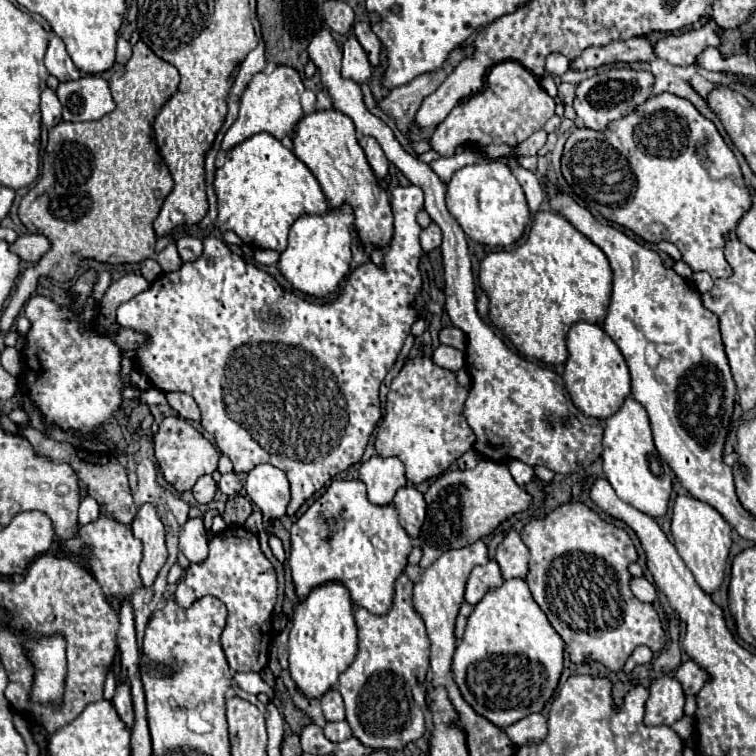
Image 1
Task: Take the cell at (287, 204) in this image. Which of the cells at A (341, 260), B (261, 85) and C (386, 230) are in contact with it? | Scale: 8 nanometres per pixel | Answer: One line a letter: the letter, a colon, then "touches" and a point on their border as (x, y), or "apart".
A: touches (294, 222)
B: touches (253, 135)
C: touches (313, 175)

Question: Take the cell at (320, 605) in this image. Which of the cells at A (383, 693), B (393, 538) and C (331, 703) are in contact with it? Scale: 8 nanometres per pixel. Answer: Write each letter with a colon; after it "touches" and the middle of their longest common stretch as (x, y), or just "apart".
A: touches (357, 643)
B: touches (329, 581)
C: touches (328, 690)

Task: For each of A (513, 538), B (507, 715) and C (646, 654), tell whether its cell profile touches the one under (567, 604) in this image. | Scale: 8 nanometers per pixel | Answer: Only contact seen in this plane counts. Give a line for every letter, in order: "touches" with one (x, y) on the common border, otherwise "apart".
A: touches (528, 551)
B: touches (544, 614)
C: touches (633, 651)

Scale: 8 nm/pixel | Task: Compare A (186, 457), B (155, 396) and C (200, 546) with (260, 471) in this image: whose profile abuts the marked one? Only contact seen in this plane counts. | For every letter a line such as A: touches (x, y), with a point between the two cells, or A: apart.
A: apart
B: apart
C: apart

